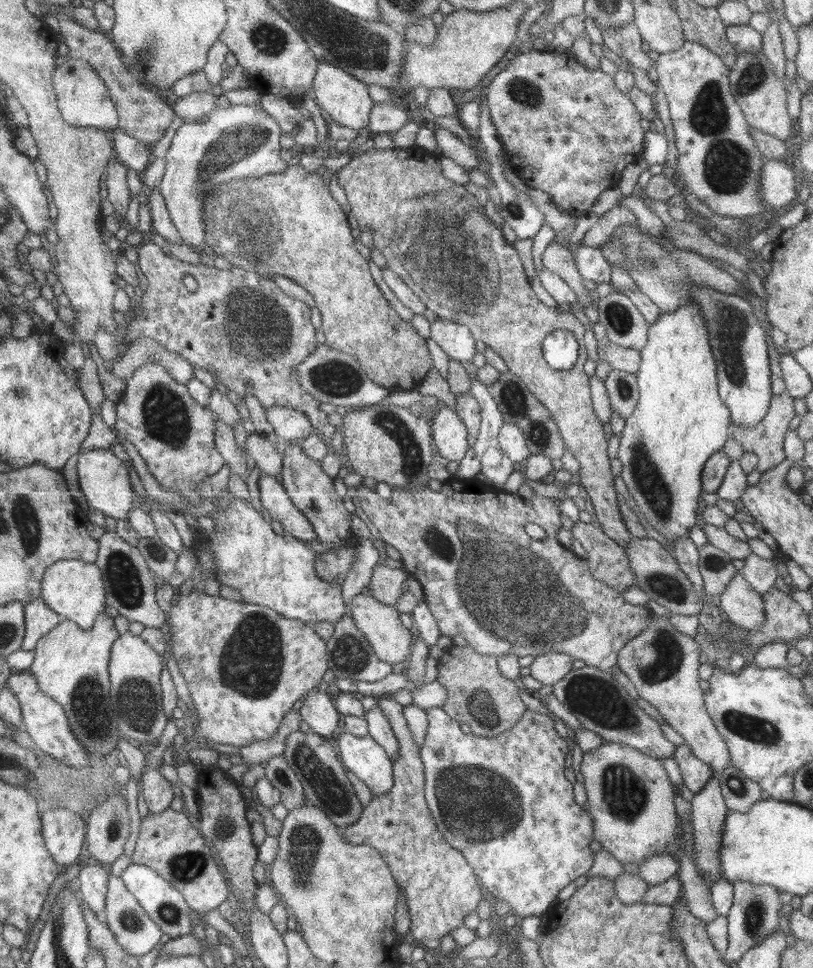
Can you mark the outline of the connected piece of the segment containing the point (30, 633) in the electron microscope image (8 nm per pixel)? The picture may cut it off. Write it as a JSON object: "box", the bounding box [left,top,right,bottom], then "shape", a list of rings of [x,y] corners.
{"box":[21,597,63,651],"shape":[[[42,597],[25,603],[24,614],[25,635],[21,649],[25,651],[33,651],[36,643],[63,619],[42,600]]]}

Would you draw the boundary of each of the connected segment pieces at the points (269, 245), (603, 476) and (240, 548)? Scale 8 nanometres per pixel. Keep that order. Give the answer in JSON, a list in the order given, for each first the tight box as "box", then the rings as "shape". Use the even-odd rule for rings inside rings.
[{"box":[203,164,434,391],"shape":[[[300,164],[287,166],[282,172],[260,178],[237,178],[219,184],[203,199],[205,245],[211,246],[229,266],[270,278],[275,274],[285,276],[307,290],[320,311],[325,343],[359,361],[374,384],[390,391],[414,390],[422,384],[434,365],[426,341],[416,333],[412,322],[404,321],[394,311],[374,283],[368,262],[354,247],[348,217],[330,194],[320,171],[306,171]]]},{"box":[337,146,632,547],"shape":[[[418,146],[409,147],[408,150],[398,149],[396,147],[393,149],[371,148],[362,152],[360,155],[356,154],[352,156],[351,160],[338,171],[337,177],[341,188],[344,188],[345,190],[347,200],[352,209],[351,214],[354,214],[356,217],[359,229],[362,231],[364,231],[364,229],[372,229],[373,245],[384,255],[387,267],[392,270],[392,272],[396,272],[396,274],[419,296],[419,299],[427,306],[427,308],[437,314],[439,318],[466,325],[470,329],[471,335],[474,337],[475,341],[480,340],[480,342],[484,342],[484,344],[490,347],[496,352],[496,354],[499,354],[507,364],[507,367],[509,368],[508,371],[519,376],[524,381],[524,384],[526,384],[526,386],[534,393],[534,396],[549,410],[552,419],[556,421],[556,426],[560,432],[560,438],[562,438],[562,442],[564,442],[564,448],[566,448],[566,451],[570,452],[580,464],[580,471],[576,476],[576,481],[586,489],[588,496],[590,496],[590,500],[594,506],[594,514],[596,514],[596,520],[598,520],[598,525],[601,526],[601,529],[606,536],[609,536],[613,541],[616,541],[621,547],[627,546],[631,541],[632,536],[630,531],[626,528],[618,508],[616,498],[617,492],[615,490],[614,477],[611,472],[610,458],[607,456],[607,443],[609,440],[606,439],[606,434],[604,434],[603,424],[598,420],[598,417],[596,417],[594,412],[593,402],[591,401],[590,378],[584,370],[584,365],[587,359],[584,335],[587,328],[578,321],[572,311],[557,312],[556,308],[548,307],[536,297],[536,293],[534,293],[532,287],[530,287],[530,278],[528,278],[525,273],[525,268],[518,256],[517,250],[512,245],[508,244],[504,235],[502,235],[501,230],[496,228],[486,216],[484,206],[481,206],[478,203],[471,187],[466,188],[461,184],[456,184],[456,182],[444,176],[438,155],[432,155],[429,150],[423,150]],[[474,264],[476,264],[476,270],[478,270],[478,268],[482,270],[482,272],[480,272],[480,278],[476,278],[476,274],[474,274],[474,272],[476,272],[476,270],[474,270]],[[558,329],[573,332],[575,339],[579,344],[579,357],[572,370],[558,371],[552,368],[544,360],[542,350],[543,340],[546,338],[547,334]]]},{"box":[198,496,348,624],"shape":[[[232,496],[230,505],[224,511],[216,509],[211,518],[216,520],[216,530],[209,535],[209,538],[198,541],[214,554],[217,580],[238,590],[242,594],[244,603],[261,604],[282,616],[301,620],[307,624],[313,624],[316,621],[335,623],[348,612],[348,604],[342,596],[341,583],[324,582],[318,577],[314,569],[318,554],[306,545],[306,541],[294,538],[290,534],[274,533],[271,524],[262,517],[260,512],[236,496]]]}]

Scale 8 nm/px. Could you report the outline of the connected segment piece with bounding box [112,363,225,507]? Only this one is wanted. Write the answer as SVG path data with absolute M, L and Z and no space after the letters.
M146 363L138 367L125 381L125 385L124 394L116 404L116 422L112 430L118 439L128 440L136 448L147 470L164 491L178 493L186 497L190 505L196 507L202 500L196 487L208 476L218 473L225 465L215 446L217 416L208 406L198 404L190 396L187 386L176 382L161 364Z

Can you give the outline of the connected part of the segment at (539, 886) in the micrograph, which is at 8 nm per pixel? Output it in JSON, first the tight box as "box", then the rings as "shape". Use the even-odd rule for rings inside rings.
{"box":[419,708,595,919],"shape":[[[430,708],[426,713],[429,725],[419,753],[424,765],[425,799],[437,829],[464,855],[485,893],[508,902],[518,919],[541,917],[557,902],[563,888],[592,868],[595,854],[589,846],[594,834],[592,817],[576,804],[573,784],[564,774],[568,743],[554,729],[554,717],[528,709],[512,728],[495,737],[483,737],[466,735],[443,708]],[[470,810],[480,816],[482,830],[476,836],[468,836],[468,816],[462,816]]]}

